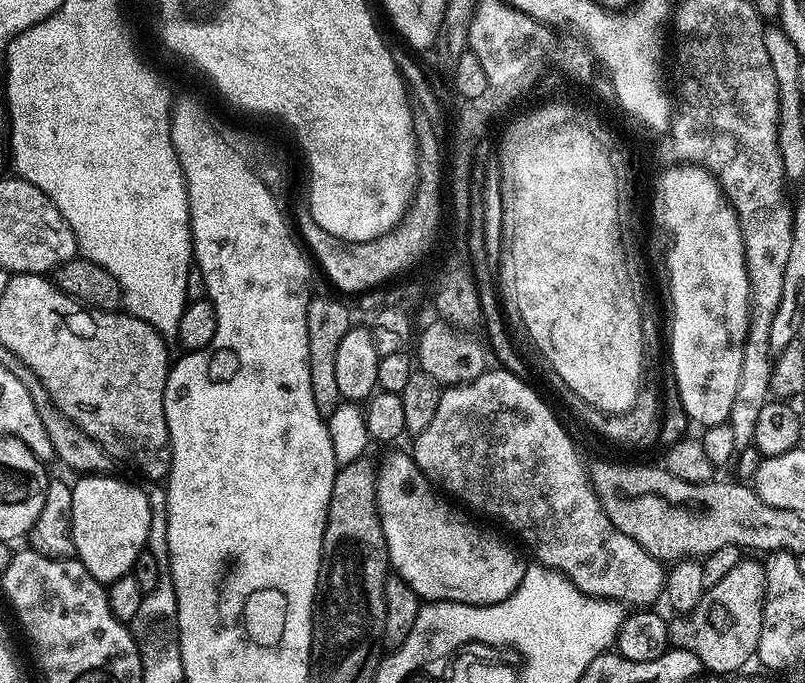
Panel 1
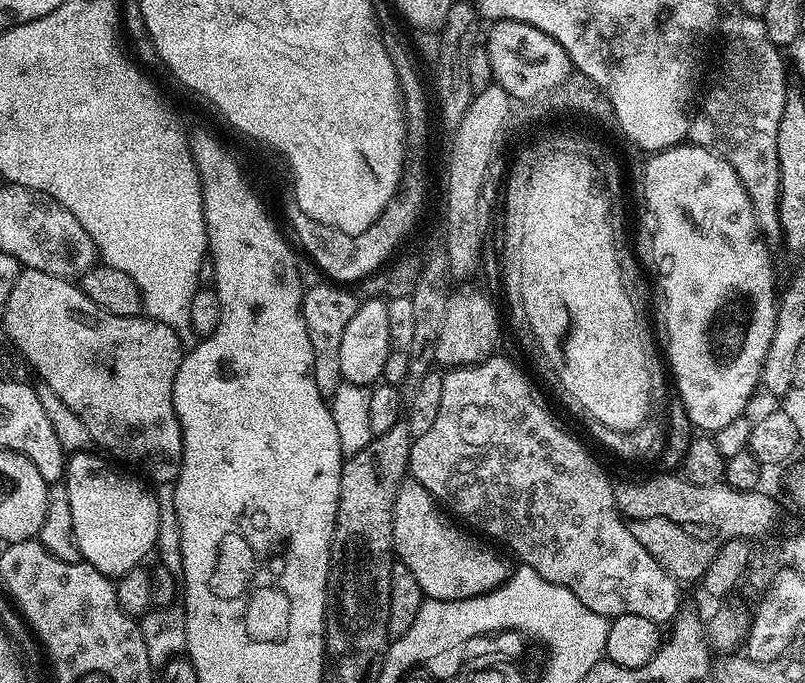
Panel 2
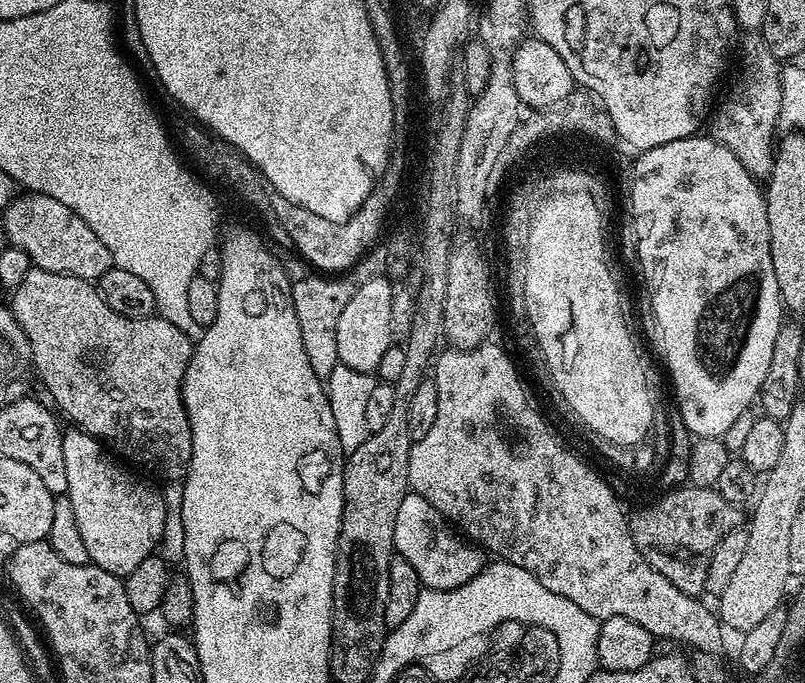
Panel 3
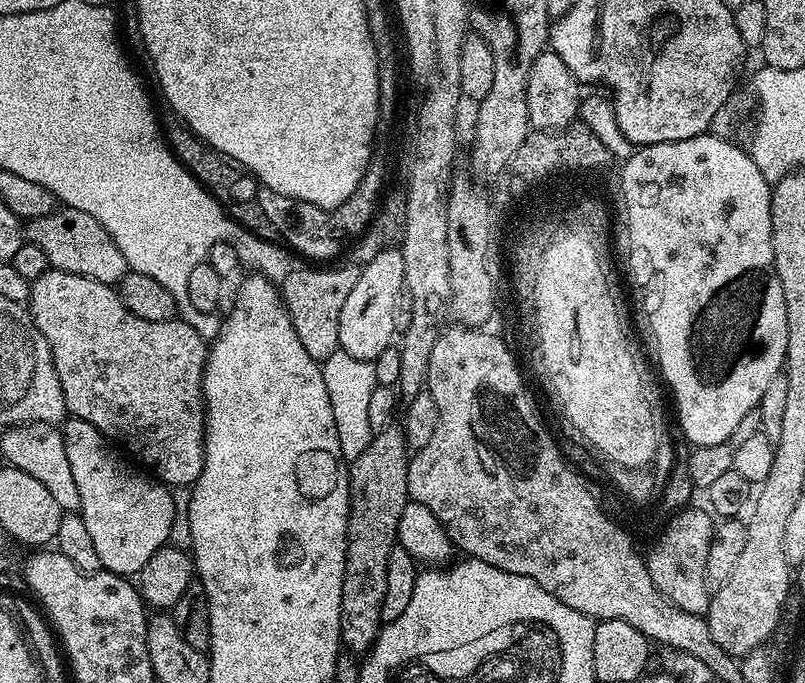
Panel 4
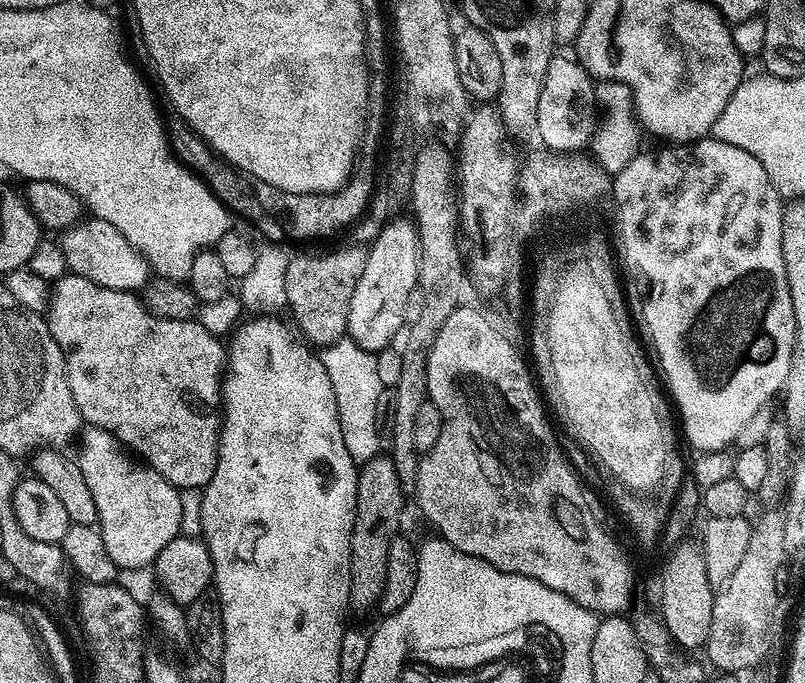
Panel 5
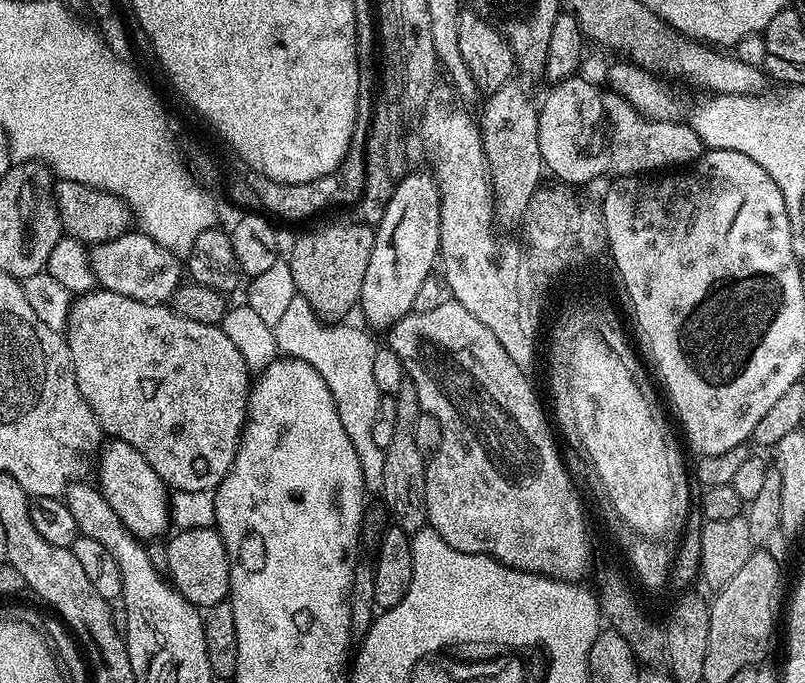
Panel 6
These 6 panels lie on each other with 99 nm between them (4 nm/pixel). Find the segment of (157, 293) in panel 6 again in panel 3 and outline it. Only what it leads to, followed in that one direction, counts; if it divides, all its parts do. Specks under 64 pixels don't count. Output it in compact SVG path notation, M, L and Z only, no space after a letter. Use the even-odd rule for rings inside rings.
M25 191L3 208L2 216L4 236L8 239L5 241L13 248L24 250L35 267L96 282L114 266L110 250L106 250L98 234L78 214L46 194Z

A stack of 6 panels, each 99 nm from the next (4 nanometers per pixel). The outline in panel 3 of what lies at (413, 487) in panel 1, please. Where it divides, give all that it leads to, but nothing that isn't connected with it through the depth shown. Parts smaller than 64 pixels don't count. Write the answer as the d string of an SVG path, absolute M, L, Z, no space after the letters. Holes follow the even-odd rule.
M411 490L402 498L402 506L398 506L394 552L414 566L424 588L434 590L454 590L470 582L470 578L477 576L486 563L485 553L479 547L457 534L437 508Z

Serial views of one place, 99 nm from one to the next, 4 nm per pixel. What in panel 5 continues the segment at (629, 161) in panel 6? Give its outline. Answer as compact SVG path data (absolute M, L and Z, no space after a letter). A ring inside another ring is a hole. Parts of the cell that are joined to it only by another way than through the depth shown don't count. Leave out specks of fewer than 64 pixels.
M553 55L546 70L546 82L542 82L542 94L538 98L538 140L552 154L576 154L579 148L587 149L598 127L598 105L588 88L593 73L587 72L579 59L571 55Z

